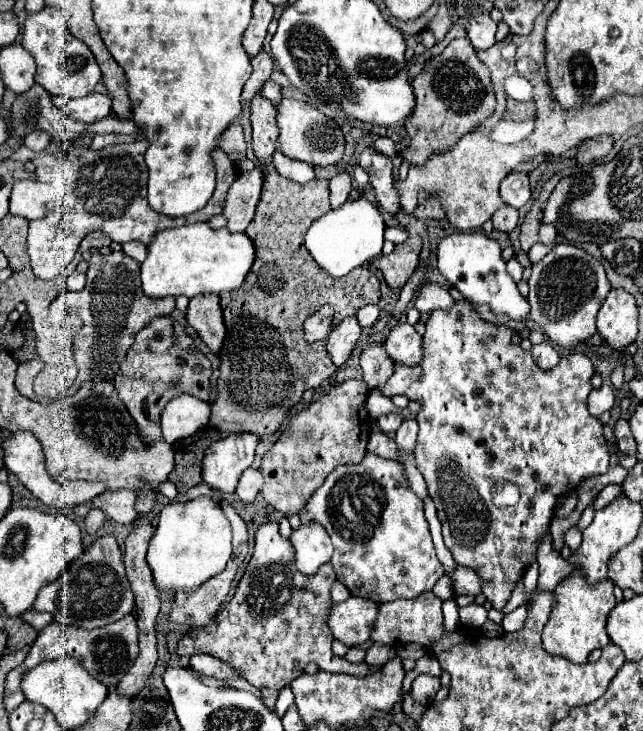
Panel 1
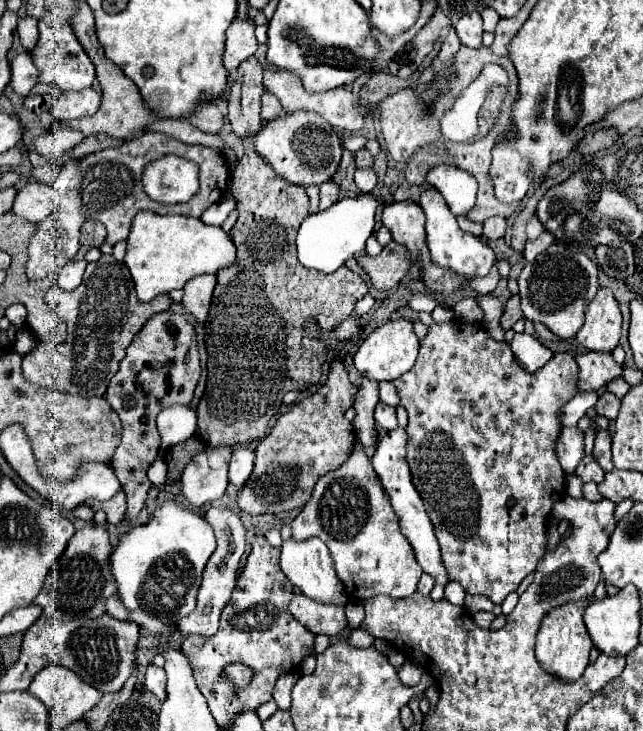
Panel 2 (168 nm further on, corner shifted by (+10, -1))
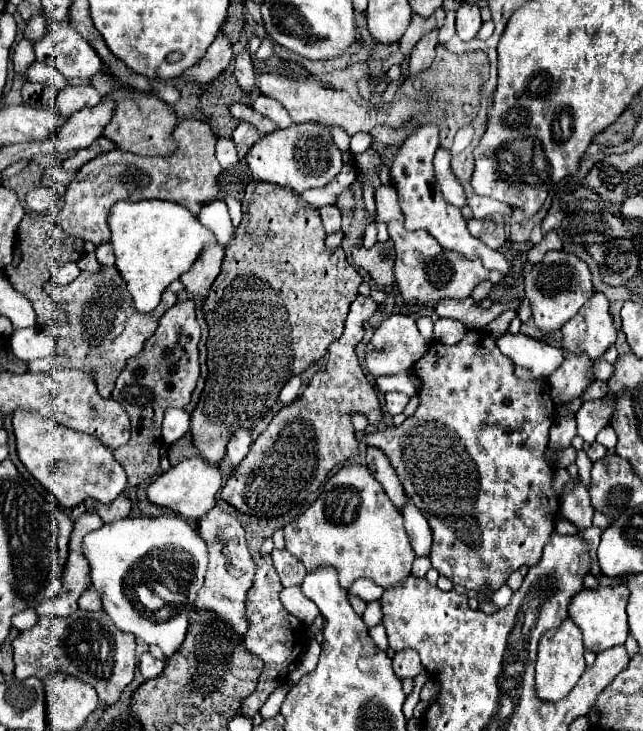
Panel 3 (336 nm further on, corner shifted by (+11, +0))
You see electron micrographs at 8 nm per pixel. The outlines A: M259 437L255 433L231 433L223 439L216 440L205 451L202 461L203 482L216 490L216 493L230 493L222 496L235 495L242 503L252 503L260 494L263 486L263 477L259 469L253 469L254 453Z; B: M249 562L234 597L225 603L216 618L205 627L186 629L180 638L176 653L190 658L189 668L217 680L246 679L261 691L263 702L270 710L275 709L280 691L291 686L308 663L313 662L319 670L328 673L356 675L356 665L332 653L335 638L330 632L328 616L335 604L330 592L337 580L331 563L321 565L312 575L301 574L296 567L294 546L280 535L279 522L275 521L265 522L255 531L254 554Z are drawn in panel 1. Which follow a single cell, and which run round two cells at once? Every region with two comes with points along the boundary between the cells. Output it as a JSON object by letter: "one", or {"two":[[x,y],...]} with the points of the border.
{"A":{"two":[[250,466],[239,476],[234,494]]},"B":{"two":[[189,657],[194,654],[204,653],[219,658],[222,661],[226,661],[243,678]]}}

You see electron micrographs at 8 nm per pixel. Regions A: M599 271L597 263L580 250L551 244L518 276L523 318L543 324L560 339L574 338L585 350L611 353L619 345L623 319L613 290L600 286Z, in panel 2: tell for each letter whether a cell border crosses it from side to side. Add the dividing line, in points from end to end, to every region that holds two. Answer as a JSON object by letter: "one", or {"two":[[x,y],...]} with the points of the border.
{"A":{"two":[[601,287],[585,306],[584,321],[575,333],[575,338]]}}

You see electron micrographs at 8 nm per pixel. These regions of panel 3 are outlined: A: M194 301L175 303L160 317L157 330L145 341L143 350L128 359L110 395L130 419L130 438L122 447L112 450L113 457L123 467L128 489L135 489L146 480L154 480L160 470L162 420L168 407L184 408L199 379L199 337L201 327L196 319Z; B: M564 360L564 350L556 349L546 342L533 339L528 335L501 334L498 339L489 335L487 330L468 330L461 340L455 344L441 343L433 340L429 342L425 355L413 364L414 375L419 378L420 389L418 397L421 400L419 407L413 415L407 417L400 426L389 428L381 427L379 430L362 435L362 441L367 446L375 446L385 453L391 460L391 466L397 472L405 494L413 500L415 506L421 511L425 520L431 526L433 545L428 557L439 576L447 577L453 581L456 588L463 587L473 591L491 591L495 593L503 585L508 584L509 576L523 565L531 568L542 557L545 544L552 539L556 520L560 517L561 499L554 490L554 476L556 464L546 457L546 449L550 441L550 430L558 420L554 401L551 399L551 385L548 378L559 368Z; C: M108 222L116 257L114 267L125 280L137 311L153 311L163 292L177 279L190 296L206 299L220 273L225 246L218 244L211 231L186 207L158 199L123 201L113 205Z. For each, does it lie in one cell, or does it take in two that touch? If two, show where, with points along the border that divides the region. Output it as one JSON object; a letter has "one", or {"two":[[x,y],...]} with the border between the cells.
{"A":"one","B":{"two":[[496,340],[496,346],[512,363],[518,376],[523,379],[539,377],[547,380]]},"C":{"two":[[217,244],[210,245],[180,278]]}}

